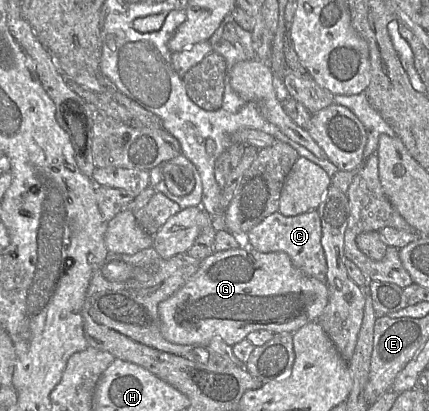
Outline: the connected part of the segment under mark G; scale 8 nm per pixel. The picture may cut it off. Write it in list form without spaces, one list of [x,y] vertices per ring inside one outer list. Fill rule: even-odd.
[[[242,244],[236,249],[214,252],[203,260],[197,272],[180,289],[159,303],[158,313],[161,333],[169,342],[207,347],[212,338],[219,336],[233,346],[255,330],[293,334],[309,322],[317,321],[327,303],[326,282],[305,275],[293,265],[286,253],[263,253]]]

